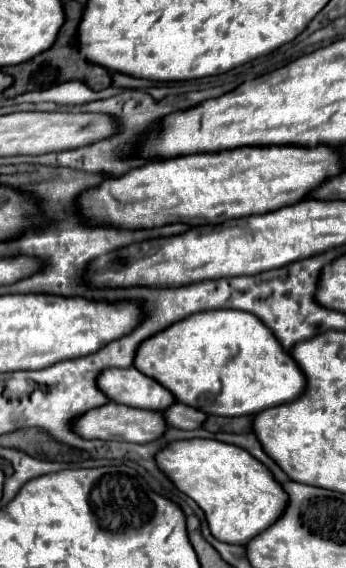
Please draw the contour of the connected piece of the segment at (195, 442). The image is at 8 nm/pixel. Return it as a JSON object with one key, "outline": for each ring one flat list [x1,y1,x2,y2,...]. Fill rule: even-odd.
{"outline":[[183,439,167,443,155,455,157,467,205,513,211,535,223,543,247,545,251,537,273,525,287,505,287,493,263,463,245,449,215,439]]}

